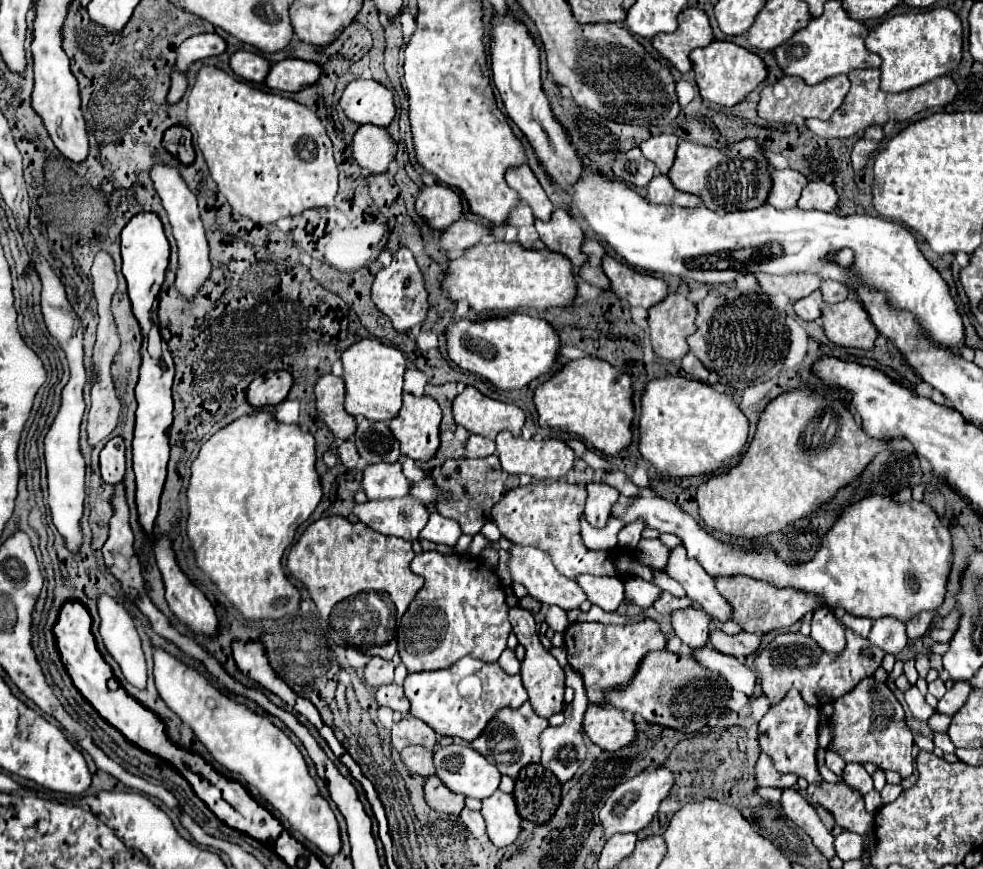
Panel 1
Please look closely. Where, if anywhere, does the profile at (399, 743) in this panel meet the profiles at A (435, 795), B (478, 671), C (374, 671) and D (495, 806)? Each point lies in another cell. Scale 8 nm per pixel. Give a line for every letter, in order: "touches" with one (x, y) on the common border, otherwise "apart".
A: apart
B: touches (425, 723)
C: apart
D: apart

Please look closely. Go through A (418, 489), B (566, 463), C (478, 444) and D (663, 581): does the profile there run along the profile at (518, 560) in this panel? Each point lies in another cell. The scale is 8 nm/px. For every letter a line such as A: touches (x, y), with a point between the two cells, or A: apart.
A: apart
B: apart
C: apart
D: apart

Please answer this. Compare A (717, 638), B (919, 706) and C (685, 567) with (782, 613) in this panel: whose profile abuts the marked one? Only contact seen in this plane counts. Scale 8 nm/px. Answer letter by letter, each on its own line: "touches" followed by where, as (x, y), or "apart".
A: touches (752, 632)
B: apart
C: touches (725, 598)

